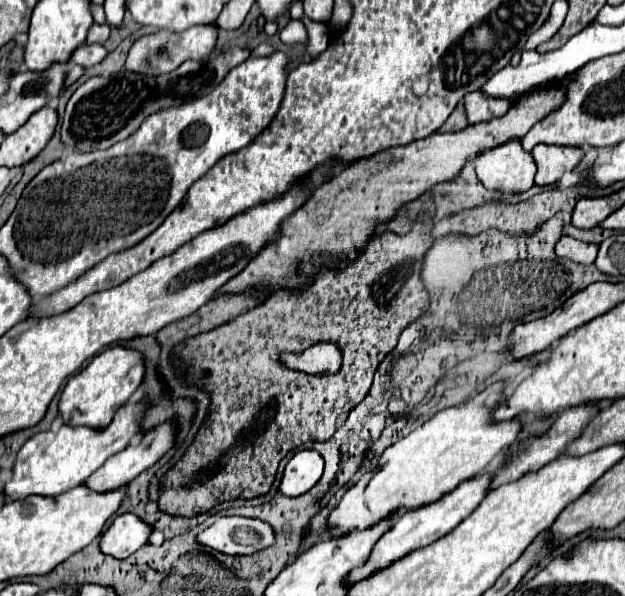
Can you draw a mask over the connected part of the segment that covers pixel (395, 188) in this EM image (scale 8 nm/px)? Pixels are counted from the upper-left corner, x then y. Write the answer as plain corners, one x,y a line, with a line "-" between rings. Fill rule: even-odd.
561,84
545,88
519,98
505,116
491,122
473,124
459,132
435,132
429,138
411,142
409,146
393,146
393,150
381,150
381,154
375,154
373,158
361,158
361,162
351,164
339,176
317,188
305,206
285,218
285,226
281,226
281,240
263,248
241,274
231,278
229,284
221,288
219,294
245,292
249,288
263,286
269,286
271,290
285,286
297,288
303,286
303,282
311,282
317,256
355,258
357,250
367,244
369,234
373,234
379,222
389,220
395,210
431,190
433,184
455,178
471,156
491,146
499,146
511,138
523,138
531,126
561,106
563,96
565,90

